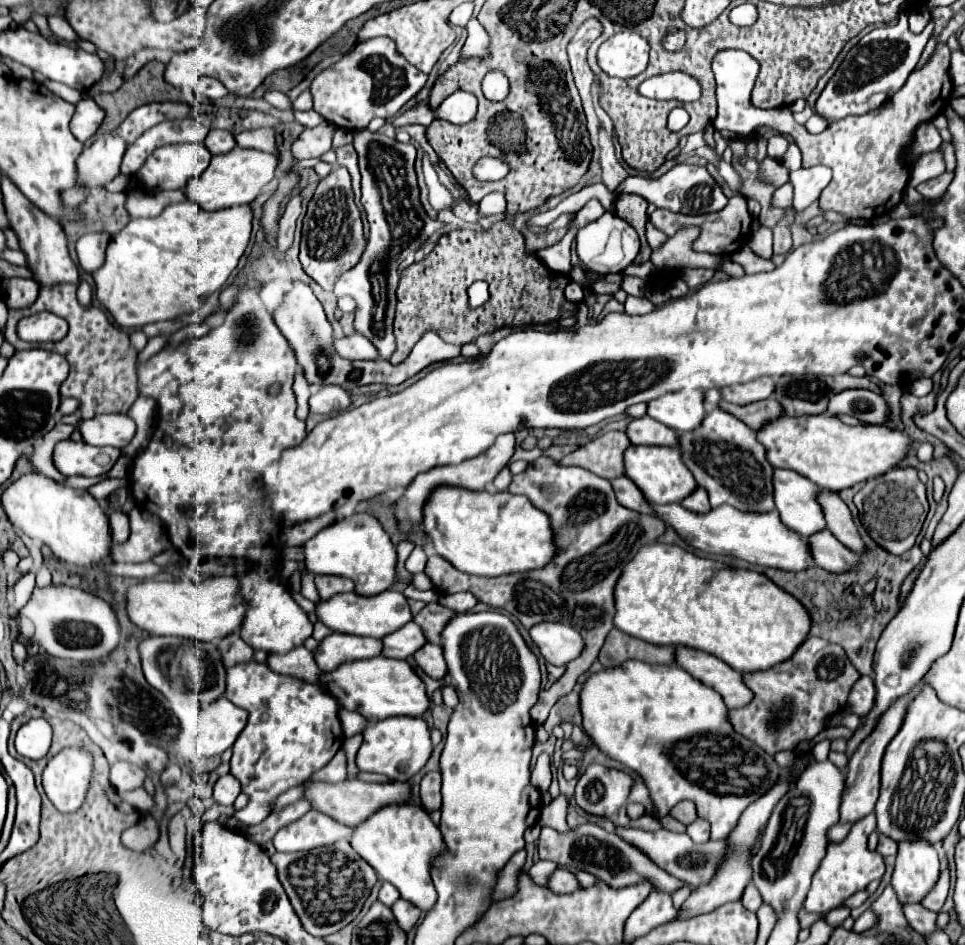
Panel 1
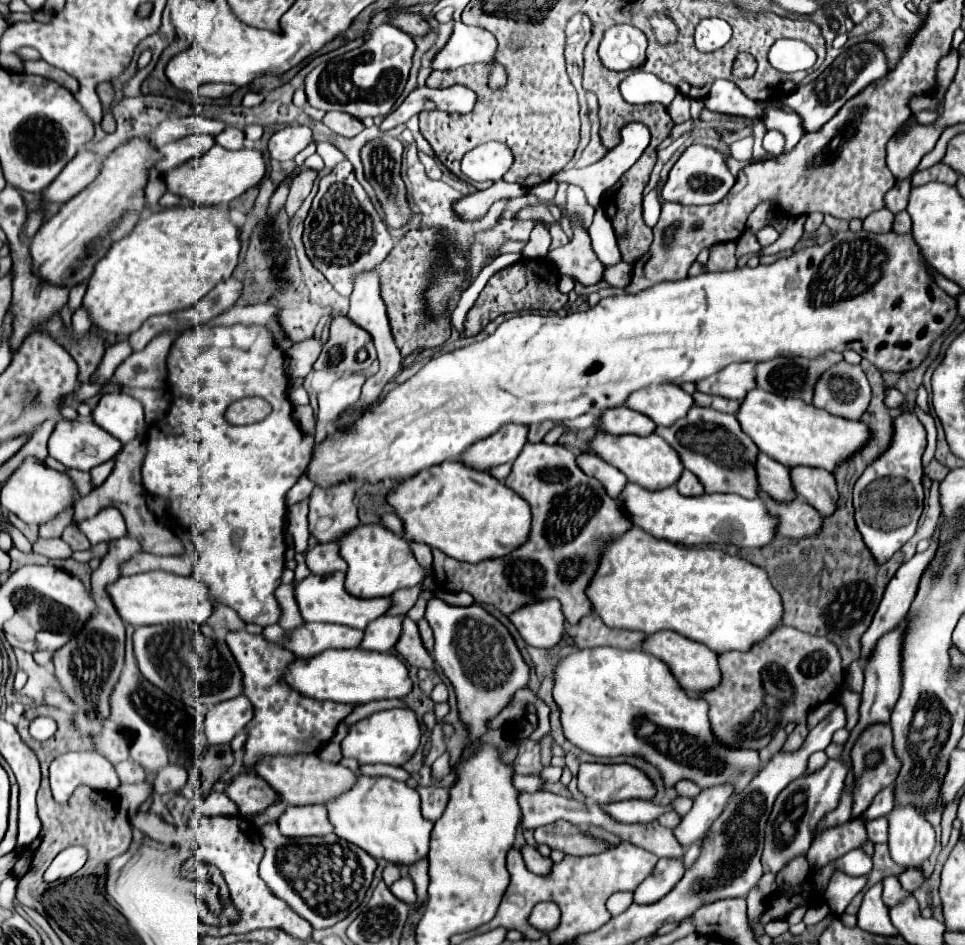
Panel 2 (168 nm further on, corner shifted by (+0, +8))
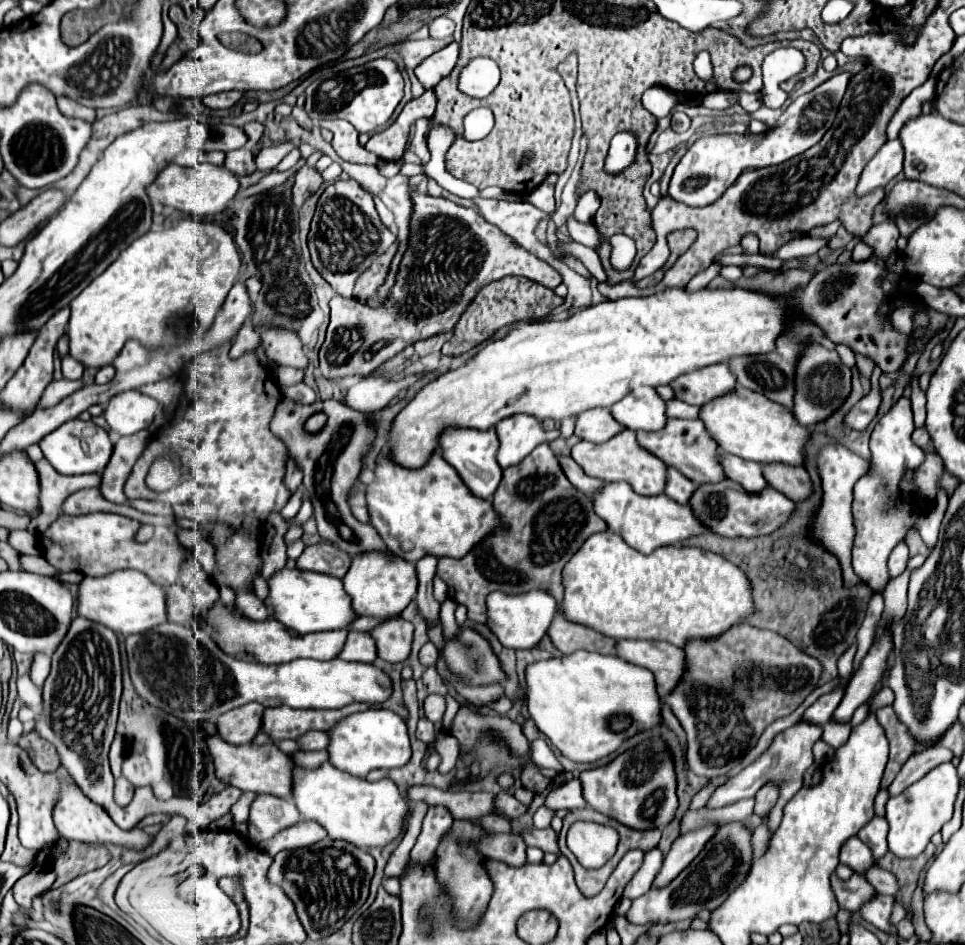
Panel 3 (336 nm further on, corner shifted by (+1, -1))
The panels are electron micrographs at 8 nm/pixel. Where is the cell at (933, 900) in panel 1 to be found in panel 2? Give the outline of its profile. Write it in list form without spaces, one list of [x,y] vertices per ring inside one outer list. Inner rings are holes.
[[[909,870],[909,872],[899,874],[899,882],[901,882],[901,886],[903,886],[907,892],[915,892],[917,888],[923,886],[925,874],[923,874],[921,870]]]

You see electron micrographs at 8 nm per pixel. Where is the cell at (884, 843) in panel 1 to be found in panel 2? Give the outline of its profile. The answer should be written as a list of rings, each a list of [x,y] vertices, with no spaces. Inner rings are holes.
[[[877,818],[867,822],[867,832],[869,832],[869,838],[889,838],[887,818]]]

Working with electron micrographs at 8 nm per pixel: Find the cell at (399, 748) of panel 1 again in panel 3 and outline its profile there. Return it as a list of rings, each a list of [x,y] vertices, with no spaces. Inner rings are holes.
[[[366,709],[340,719],[328,731],[328,759],[334,767],[348,771],[356,777],[366,777],[372,769],[402,767],[410,759],[410,739],[406,733],[406,721],[388,709]]]

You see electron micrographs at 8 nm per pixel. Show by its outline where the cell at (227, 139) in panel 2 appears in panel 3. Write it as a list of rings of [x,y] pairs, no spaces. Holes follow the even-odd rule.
[[[234,149],[232,153],[226,155],[226,163],[224,167],[234,173],[236,177],[242,177],[242,175],[250,175],[256,171],[256,163],[254,163],[254,155],[250,153],[250,149]]]

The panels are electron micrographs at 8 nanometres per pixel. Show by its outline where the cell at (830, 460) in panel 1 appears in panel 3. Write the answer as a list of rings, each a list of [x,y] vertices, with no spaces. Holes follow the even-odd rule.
[[[736,385],[730,393],[702,405],[700,421],[704,421],[708,435],[726,453],[756,463],[782,461],[788,465],[802,465],[802,451],[810,431],[802,427],[798,421],[794,421],[790,409],[784,409],[782,405],[768,401],[768,397],[764,397],[762,393],[754,393],[752,389]]]

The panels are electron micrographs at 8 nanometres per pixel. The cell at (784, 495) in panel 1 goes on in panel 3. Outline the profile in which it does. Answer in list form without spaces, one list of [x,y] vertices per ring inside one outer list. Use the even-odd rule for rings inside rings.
[[[720,453],[720,467],[724,469],[724,475],[736,483],[740,483],[748,493],[758,493],[764,489],[768,483],[760,475],[760,463],[756,461],[746,461],[730,453]]]

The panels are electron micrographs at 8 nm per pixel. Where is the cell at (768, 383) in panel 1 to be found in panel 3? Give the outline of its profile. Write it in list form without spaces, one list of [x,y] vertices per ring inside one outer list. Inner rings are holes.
[[[716,363],[716,365],[696,369],[692,373],[684,373],[670,383],[674,391],[674,399],[680,399],[696,407],[702,407],[710,399],[732,391],[734,385],[736,379],[732,377],[726,363]]]

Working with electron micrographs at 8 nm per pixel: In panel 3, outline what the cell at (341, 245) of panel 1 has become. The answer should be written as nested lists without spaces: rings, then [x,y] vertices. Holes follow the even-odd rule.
[[[354,179],[334,181],[324,189],[318,199],[312,229],[308,233],[308,247],[316,271],[332,285],[338,295],[352,297],[354,283],[362,271],[366,271],[374,259],[378,259],[396,237],[380,221],[372,195],[364,191]]]

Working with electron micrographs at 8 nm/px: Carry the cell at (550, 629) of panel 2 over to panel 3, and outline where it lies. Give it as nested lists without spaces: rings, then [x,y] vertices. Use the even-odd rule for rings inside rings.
[[[492,591],[486,595],[486,611],[488,611],[486,625],[492,629],[492,633],[498,637],[498,641],[504,647],[532,649],[546,635],[548,625],[552,623],[552,617],[554,617],[554,605],[556,605],[556,599],[544,591],[528,591],[520,595]]]

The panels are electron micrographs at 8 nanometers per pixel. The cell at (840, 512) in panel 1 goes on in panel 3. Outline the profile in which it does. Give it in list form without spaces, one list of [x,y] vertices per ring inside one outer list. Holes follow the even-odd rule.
[[[764,463],[762,475],[770,487],[784,493],[792,501],[802,501],[810,495],[810,477],[804,467],[792,467],[786,463]]]

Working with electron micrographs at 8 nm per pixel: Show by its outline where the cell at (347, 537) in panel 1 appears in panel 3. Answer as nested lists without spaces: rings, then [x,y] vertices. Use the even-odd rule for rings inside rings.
[[[360,553],[360,557],[352,559],[352,565],[346,573],[344,589],[352,599],[352,611],[356,615],[376,617],[376,619],[390,619],[406,609],[406,605],[416,595],[416,569],[412,563],[388,557],[388,553]]]

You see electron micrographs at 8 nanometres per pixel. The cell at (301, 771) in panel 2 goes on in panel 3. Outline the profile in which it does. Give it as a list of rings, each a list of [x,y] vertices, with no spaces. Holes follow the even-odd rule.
[[[210,735],[206,737],[206,745],[208,751],[214,759],[214,767],[216,767],[216,777],[232,787],[238,787],[240,791],[254,791],[258,795],[268,793],[268,795],[276,795],[276,797],[290,797],[290,781],[292,781],[292,759],[282,753],[276,745],[266,743],[266,745],[256,745],[256,743],[248,743],[248,745],[230,745],[226,741],[222,741],[218,735]]]

